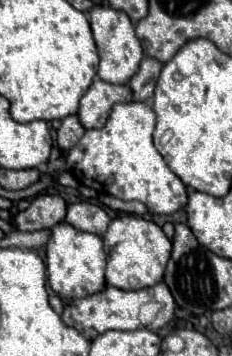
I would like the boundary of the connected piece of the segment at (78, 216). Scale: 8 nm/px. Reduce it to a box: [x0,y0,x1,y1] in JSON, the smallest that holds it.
[66,201,110,235]

